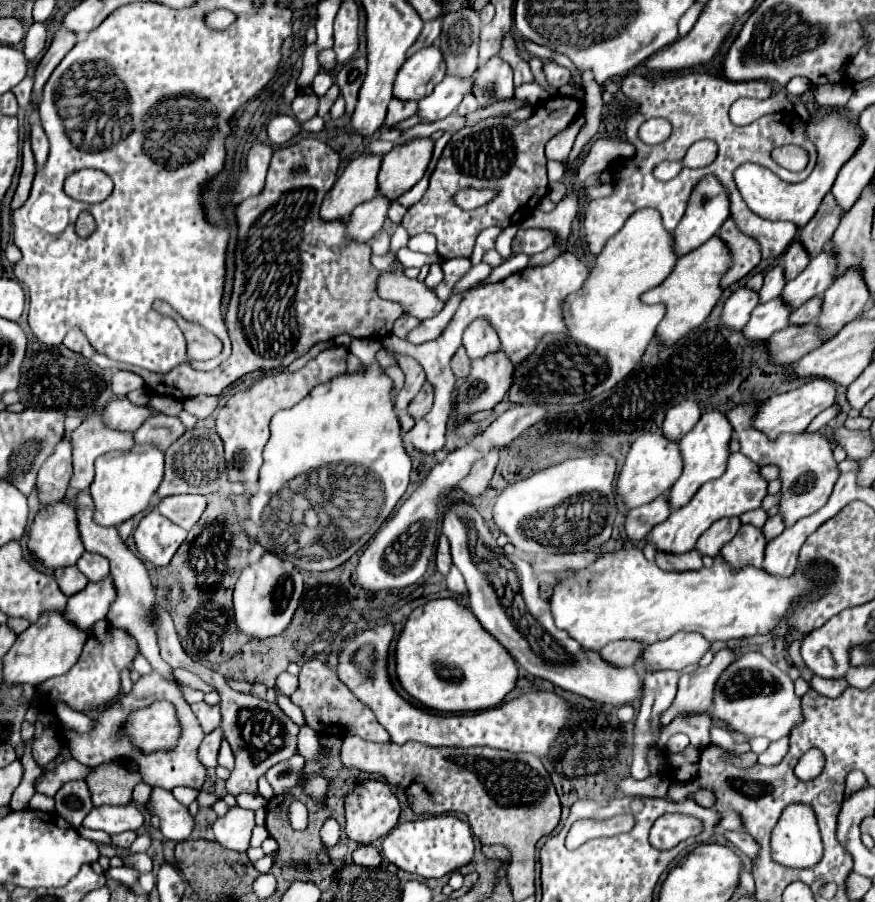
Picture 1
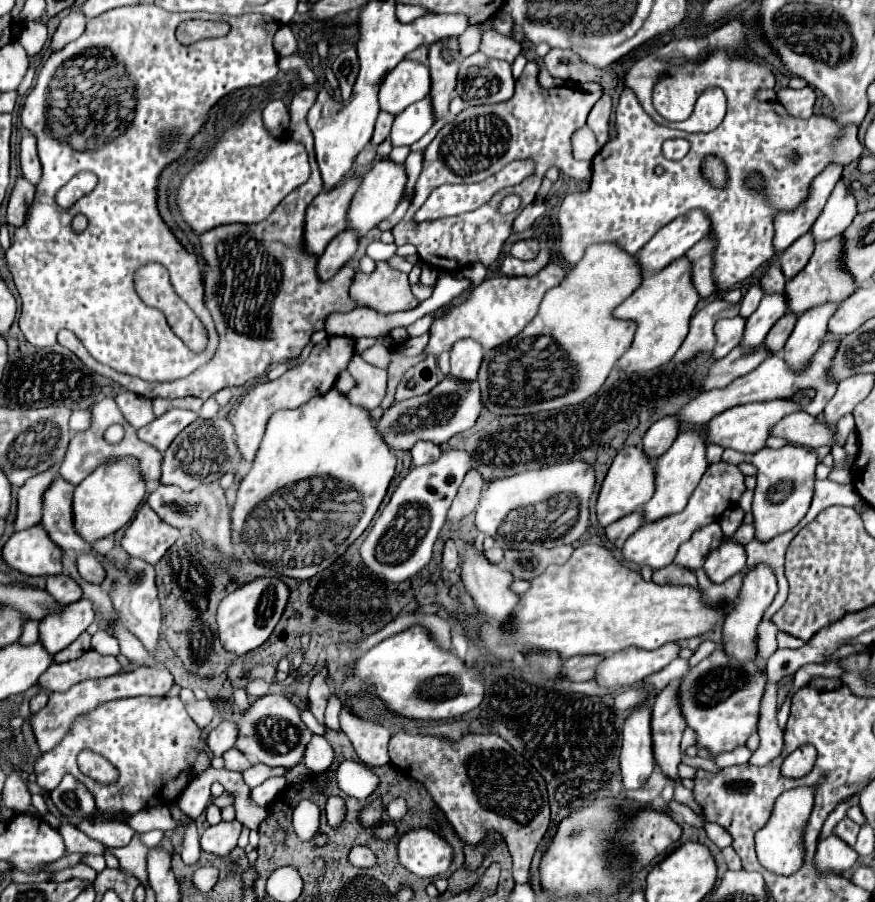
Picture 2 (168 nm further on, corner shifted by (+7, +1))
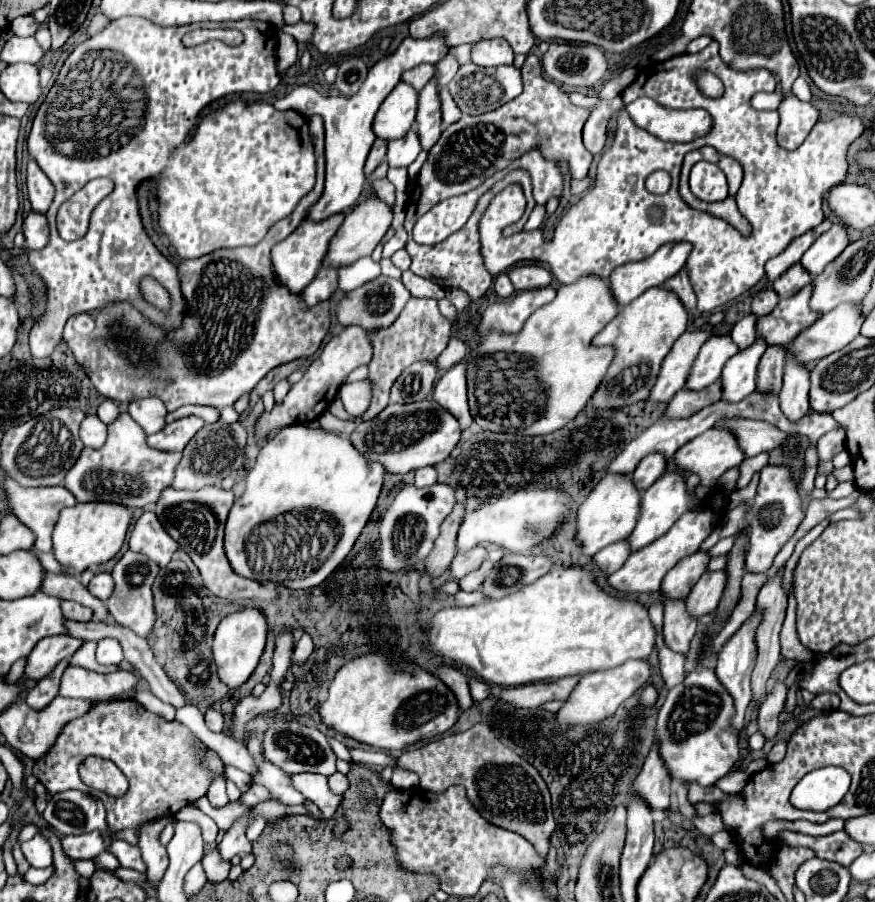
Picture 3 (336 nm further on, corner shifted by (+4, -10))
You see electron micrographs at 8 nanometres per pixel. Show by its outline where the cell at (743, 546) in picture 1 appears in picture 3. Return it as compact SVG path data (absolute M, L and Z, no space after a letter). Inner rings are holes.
M724 570L704 572L702 578L694 584L688 594L688 610L696 618L714 612L720 604L720 596L724 594Z

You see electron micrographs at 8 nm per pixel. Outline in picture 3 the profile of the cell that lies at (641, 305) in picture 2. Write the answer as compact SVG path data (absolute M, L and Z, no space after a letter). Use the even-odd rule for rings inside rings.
M650 288L624 308L620 308L618 316L606 324L606 328L592 340L594 344L612 344L616 346L618 360L612 362L608 374L604 376L600 388L592 396L592 404L598 410L604 408L620 408L648 398L652 392L652 384L656 384L656 376L660 374L660 364L664 356L672 350L672 344L686 332L688 312L672 292L666 288Z

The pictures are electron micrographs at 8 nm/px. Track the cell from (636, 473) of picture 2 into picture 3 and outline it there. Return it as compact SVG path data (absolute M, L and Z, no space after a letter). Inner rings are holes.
M604 476L576 512L576 522L578 522L576 542L582 546L584 554L594 556L604 546L628 538L636 526L638 516L640 516L640 490L632 484L632 478Z

